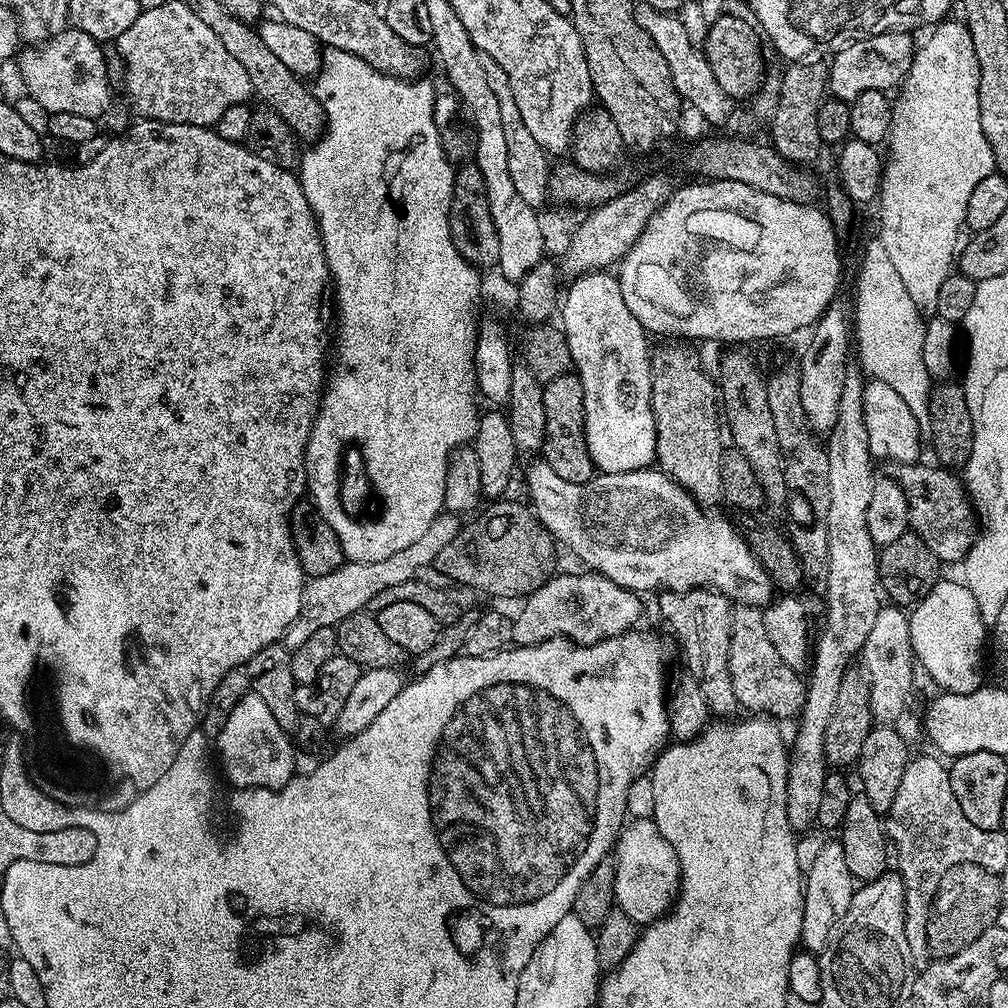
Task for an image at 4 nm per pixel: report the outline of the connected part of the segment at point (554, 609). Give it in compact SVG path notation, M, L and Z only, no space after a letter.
M591 570L581 571L581 576L578 573L572 572L569 576L560 576L561 574L553 575L551 580L547 580L542 586L538 586L538 590L534 590L529 594L528 597L523 601L524 604L520 608L520 613L515 613L513 622L512 622L512 644L516 646L523 646L525 644L541 644L547 640L555 640L557 638L563 638L565 640L572 641L573 644L596 644L600 640L605 640L611 636L620 636L621 633L627 632L629 630L635 629L636 624L640 620L640 600L641 597L635 592L631 592L629 588L623 588L618 586L614 582L610 582L610 578L601 576L600 573L594 572Z

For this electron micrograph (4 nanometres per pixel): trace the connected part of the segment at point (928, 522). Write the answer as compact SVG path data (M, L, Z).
M887 461L884 465L884 472L883 475L887 479L891 479L895 481L899 487L903 490L903 492L907 496L907 504L908 504L908 523L909 523L909 529L913 532L913 535L916 535L920 538L922 538L923 542L926 543L926 546L929 546L931 552L935 554L936 559L939 563L944 564L944 562L948 564L960 564L963 563L965 557L968 556L968 552L970 548L973 546L973 542L976 539L978 535L978 522L975 515L975 509L971 507L970 503L970 494L967 490L967 488L964 485L963 479L956 473L956 475L952 474L953 472L951 469L948 469L944 466L926 466L924 465L924 462L917 462L915 464L902 464L902 463L894 463L892 461Z

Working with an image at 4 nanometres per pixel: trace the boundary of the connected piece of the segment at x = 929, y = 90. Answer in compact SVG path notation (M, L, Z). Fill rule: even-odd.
M945 18L931 29L924 45L915 49L910 70L894 96L892 124L886 139L888 154L883 165L878 205L880 204L880 232L878 239L886 246L892 275L902 278L906 294L918 306L921 316L936 315L938 293L942 282L953 271L954 257L958 252L956 239L960 228L965 227L966 202L974 186L994 171L996 163L982 134L982 122L978 110L978 58L974 58L974 42L970 38L967 24L959 19Z

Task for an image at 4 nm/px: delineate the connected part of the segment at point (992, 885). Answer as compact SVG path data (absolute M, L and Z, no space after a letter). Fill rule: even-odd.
M956 863L942 874L935 890L933 911L927 918L927 944L933 957L953 956L996 924L1004 891L999 880L989 868L978 863Z

